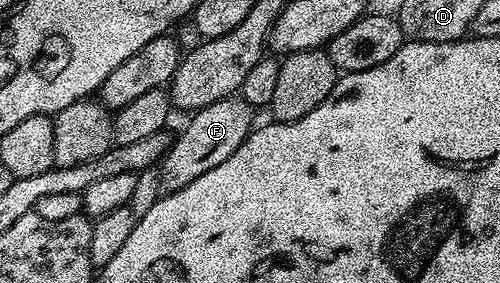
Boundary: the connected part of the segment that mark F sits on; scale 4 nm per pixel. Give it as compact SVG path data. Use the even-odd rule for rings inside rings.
M240 96L225 97L219 103L211 103L207 107L196 110L193 117L185 125L185 130L178 137L172 138L169 150L160 164L161 187L165 193L174 193L191 179L199 179L211 167L219 167L223 159L227 159L247 140L255 128L253 122L254 106L241 100Z

